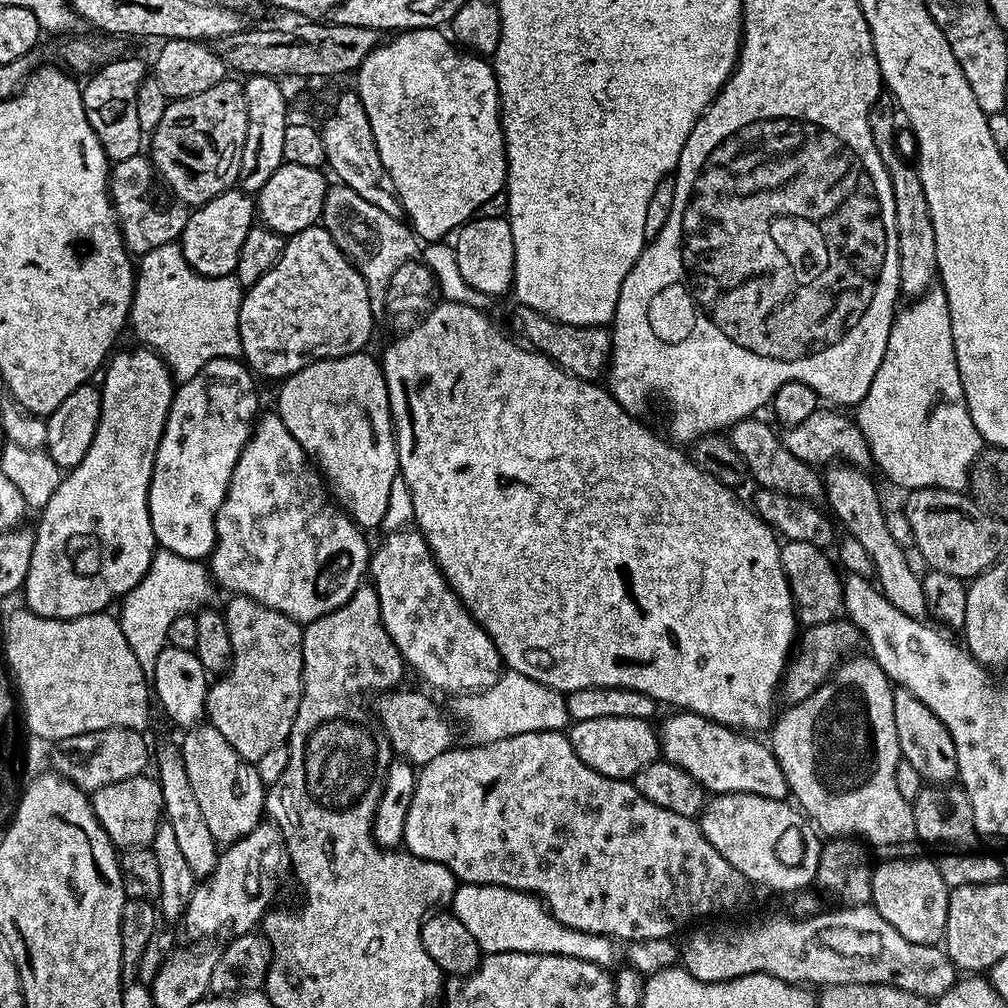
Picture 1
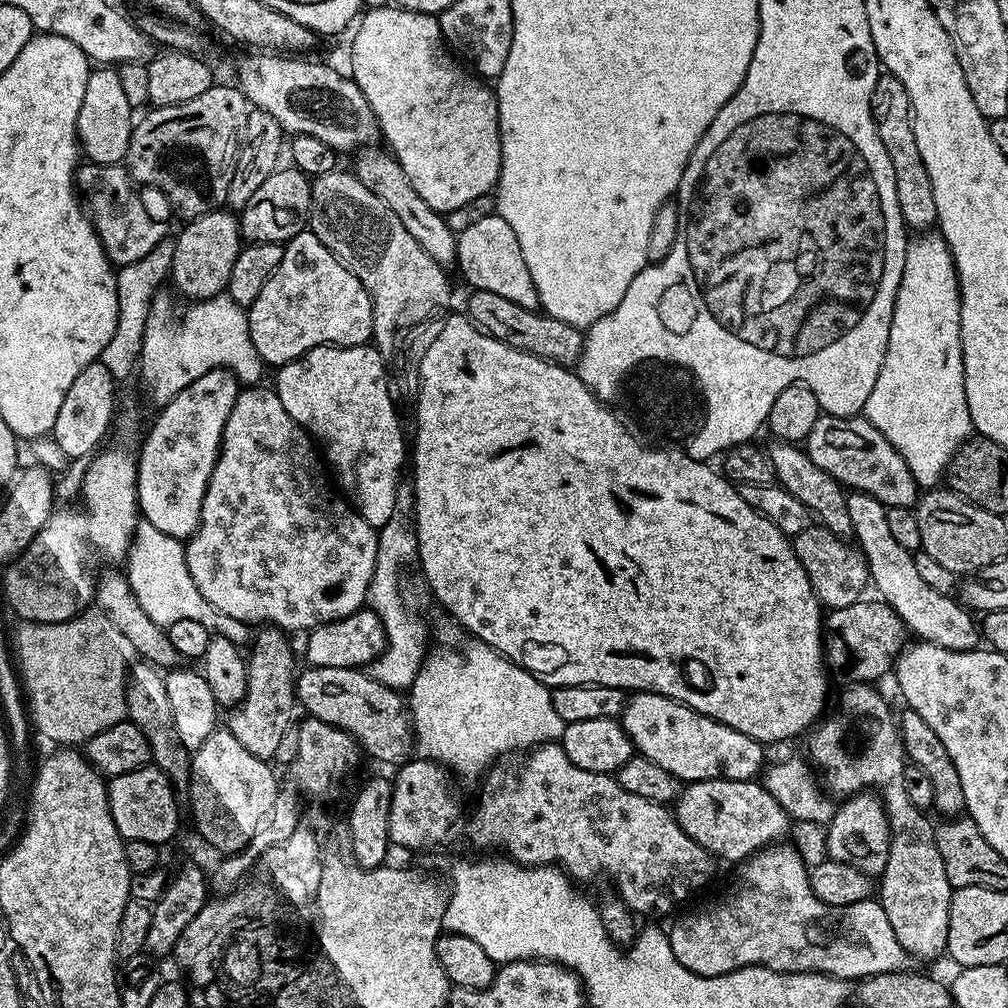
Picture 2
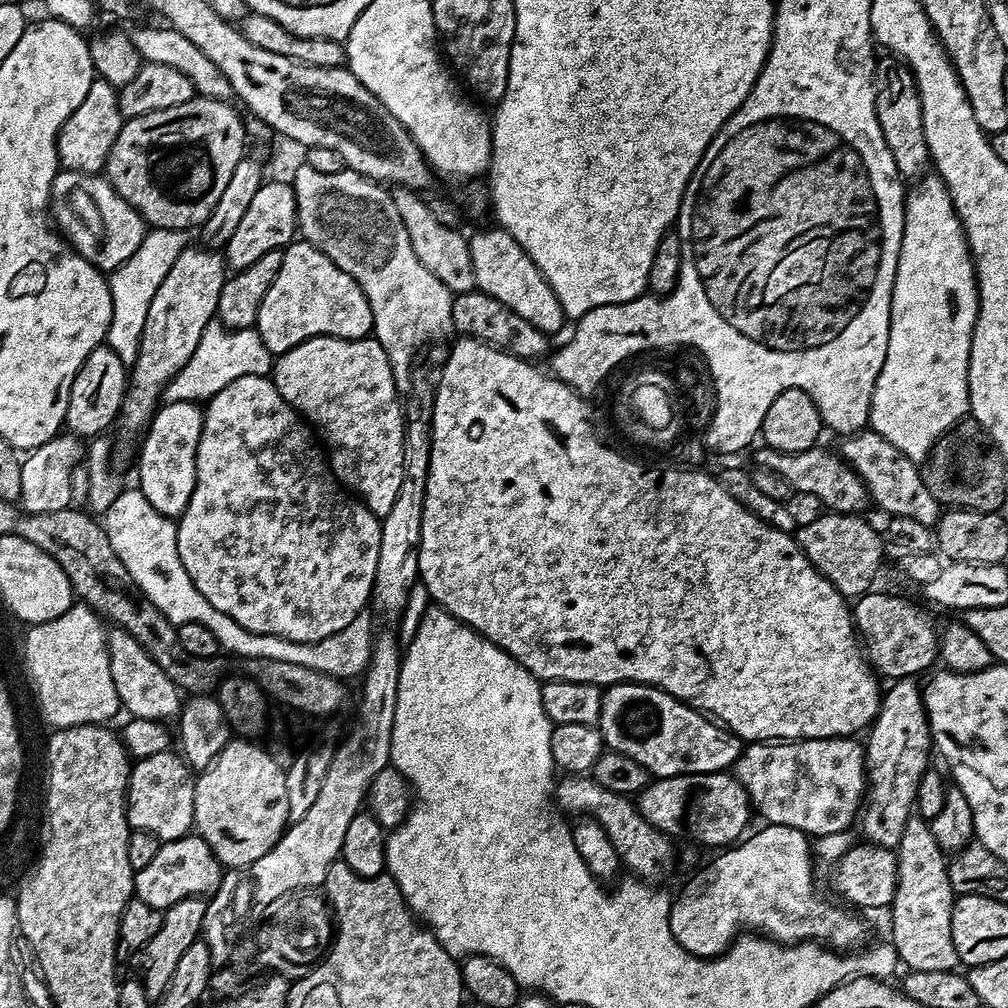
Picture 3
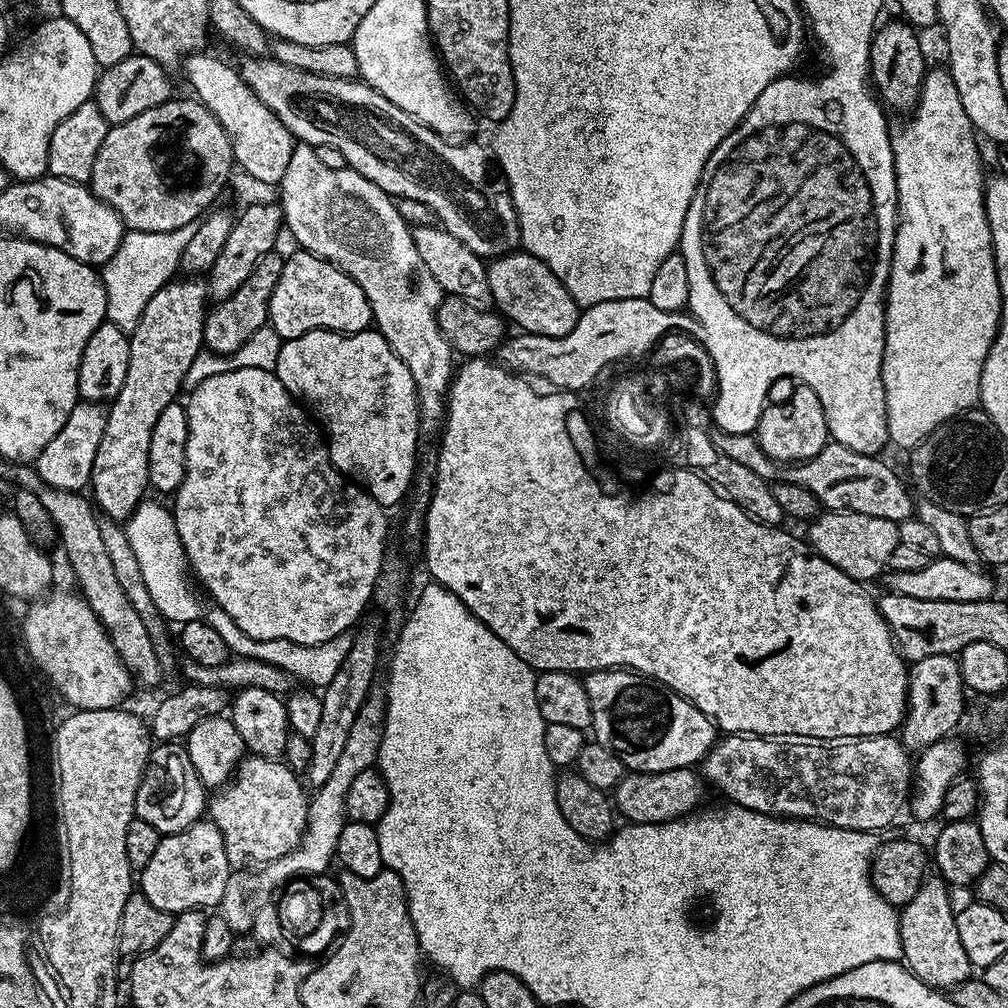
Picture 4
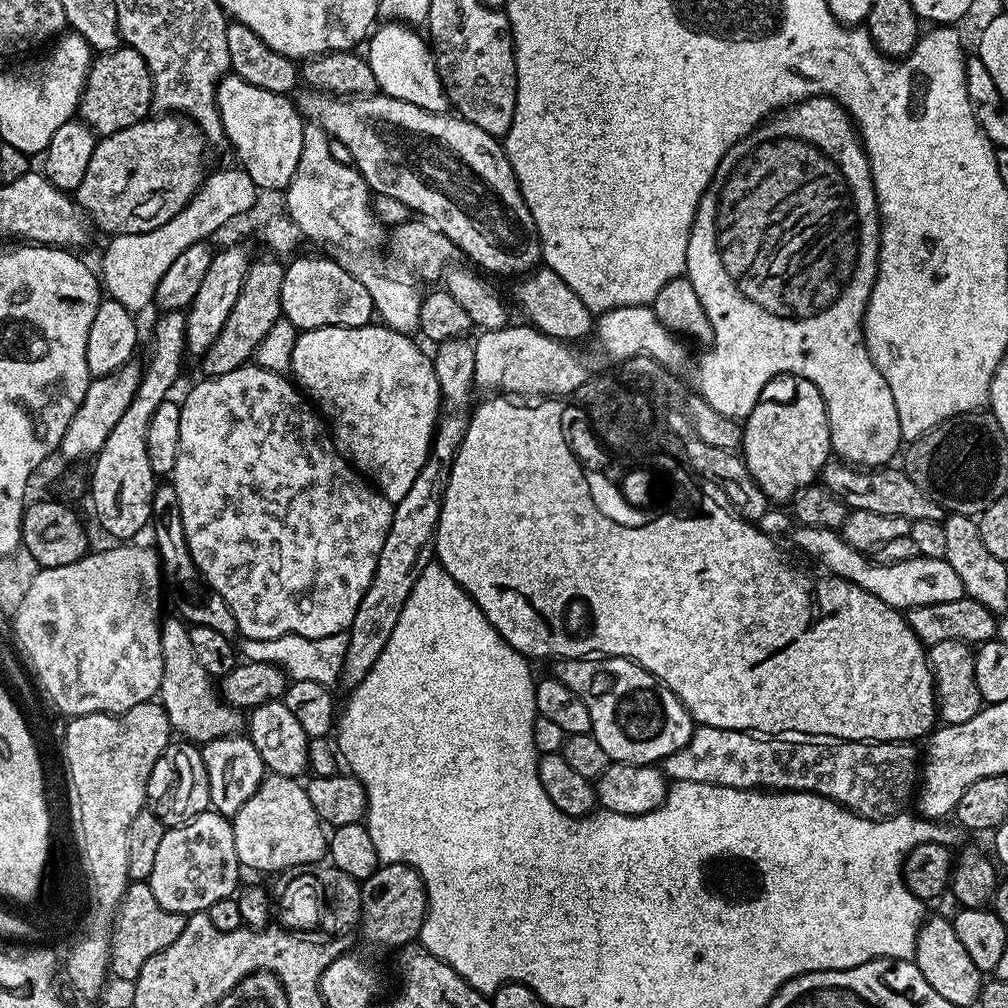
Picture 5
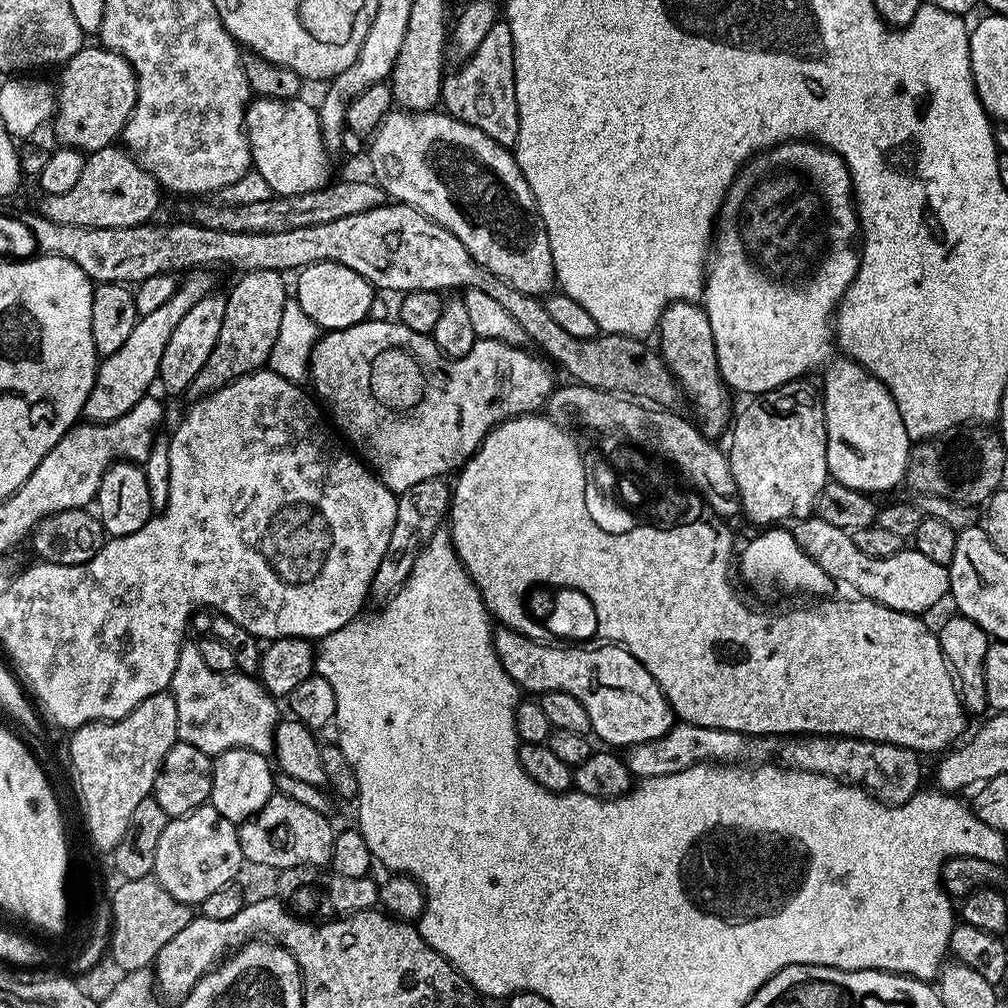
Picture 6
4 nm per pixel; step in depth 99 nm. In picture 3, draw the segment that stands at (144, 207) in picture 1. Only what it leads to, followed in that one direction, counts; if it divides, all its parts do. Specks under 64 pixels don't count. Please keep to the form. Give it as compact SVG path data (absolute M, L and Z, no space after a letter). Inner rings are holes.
M57 171L52 183L50 220L78 255L105 274L122 266L122 262L142 246L146 231L138 210L134 210L118 190L114 190L108 179L91 172Z

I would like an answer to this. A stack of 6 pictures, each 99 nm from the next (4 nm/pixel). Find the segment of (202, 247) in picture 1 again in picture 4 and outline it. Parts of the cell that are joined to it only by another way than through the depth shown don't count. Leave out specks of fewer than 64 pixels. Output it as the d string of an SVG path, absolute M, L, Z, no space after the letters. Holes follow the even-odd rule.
M173 278L166 286L162 286L162 290L158 290L158 294L154 294L154 298L150 298L150 302L146 302L142 318L129 335L130 366L126 366L126 382L122 382L122 390L118 390L107 409L106 430L102 430L102 442L98 442L98 450L94 454L94 470L90 481L90 496L95 507L110 519L127 521L132 511L145 499L147 492L144 491L149 491L150 438L154 434L154 426L158 426L162 410L173 404L179 397L176 395L182 392L190 362L194 362L204 348L204 317L209 304L208 286L203 279Z

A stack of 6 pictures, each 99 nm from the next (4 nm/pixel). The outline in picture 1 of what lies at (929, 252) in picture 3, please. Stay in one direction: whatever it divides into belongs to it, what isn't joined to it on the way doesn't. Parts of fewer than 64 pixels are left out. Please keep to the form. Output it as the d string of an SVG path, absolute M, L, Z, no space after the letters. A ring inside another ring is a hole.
M939 286L929 288L909 304L912 304L909 308L901 307L893 319L882 366L878 366L878 374L874 374L866 398L855 405L854 419L870 446L875 467L880 467L898 487L903 490L945 488L951 492L964 492L968 486L968 471L982 450L982 441L980 431L970 418L962 378L958 374L950 330L950 306L944 289Z

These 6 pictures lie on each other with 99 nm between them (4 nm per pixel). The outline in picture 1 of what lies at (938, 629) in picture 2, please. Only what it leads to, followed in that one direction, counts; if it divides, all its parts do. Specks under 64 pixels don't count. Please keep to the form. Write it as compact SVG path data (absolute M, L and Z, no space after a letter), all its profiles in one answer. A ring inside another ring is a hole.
M843 462L833 463L825 467L822 472L824 481L824 495L828 500L830 512L833 517L842 525L843 531L847 535L858 538L862 542L862 547L866 549L866 554L874 558L876 574L875 583L878 585L884 596L902 614L906 614L915 620L924 620L929 615L928 603L924 597L924 582L914 569L908 565L909 553L898 542L894 542L894 537L890 535L890 530L886 527L884 517L886 505L880 501L880 492L876 489L874 481L868 477L869 473L862 468L855 468L853 464Z

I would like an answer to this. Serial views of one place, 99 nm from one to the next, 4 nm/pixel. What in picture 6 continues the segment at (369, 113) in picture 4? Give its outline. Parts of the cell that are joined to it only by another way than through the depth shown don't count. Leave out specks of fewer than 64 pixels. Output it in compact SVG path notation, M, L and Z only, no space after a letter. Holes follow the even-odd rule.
M393 110L372 133L370 143L372 176L393 201L418 209L450 230L490 274L498 274L514 290L541 298L553 291L556 272L548 231L509 149L444 110Z

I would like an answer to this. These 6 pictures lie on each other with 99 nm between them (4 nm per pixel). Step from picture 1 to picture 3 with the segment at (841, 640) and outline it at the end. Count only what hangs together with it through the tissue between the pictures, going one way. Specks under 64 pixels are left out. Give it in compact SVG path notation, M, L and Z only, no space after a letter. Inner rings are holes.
M879 590L864 593L851 605L852 623L862 641L866 659L881 677L889 676L892 682L916 678L919 672L927 673L933 667L931 664L937 663L941 633L938 628L936 632L935 622L928 617L929 609L924 608L892 592Z

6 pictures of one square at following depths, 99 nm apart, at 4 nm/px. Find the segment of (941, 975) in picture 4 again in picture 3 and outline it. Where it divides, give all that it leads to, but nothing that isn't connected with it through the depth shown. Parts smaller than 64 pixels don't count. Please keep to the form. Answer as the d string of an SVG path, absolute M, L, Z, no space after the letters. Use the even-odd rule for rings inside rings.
M913 814L908 817L898 849L898 886L890 905L890 943L905 969L913 972L951 972L960 964L952 933L953 903L954 893L948 877L946 853L940 849L938 842L934 842L931 823Z

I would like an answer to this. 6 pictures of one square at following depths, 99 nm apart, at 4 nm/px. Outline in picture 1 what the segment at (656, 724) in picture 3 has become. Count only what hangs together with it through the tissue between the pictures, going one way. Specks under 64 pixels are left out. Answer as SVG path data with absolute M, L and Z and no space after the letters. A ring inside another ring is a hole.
M676 710L658 728L660 751L663 759L686 770L709 793L745 792L762 798L783 800L789 795L786 774L774 758L771 747L760 738L753 738L743 731L728 728L699 716L697 712Z

